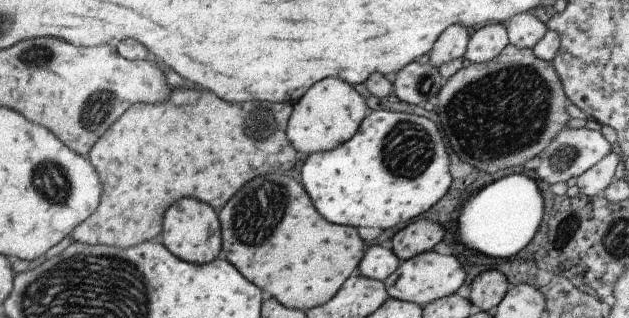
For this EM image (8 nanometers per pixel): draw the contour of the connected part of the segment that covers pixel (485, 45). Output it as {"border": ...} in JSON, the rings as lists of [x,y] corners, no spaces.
{"border":[[[489,23],[470,35],[462,58],[470,64],[486,63],[496,57],[508,43],[504,25]]]}

